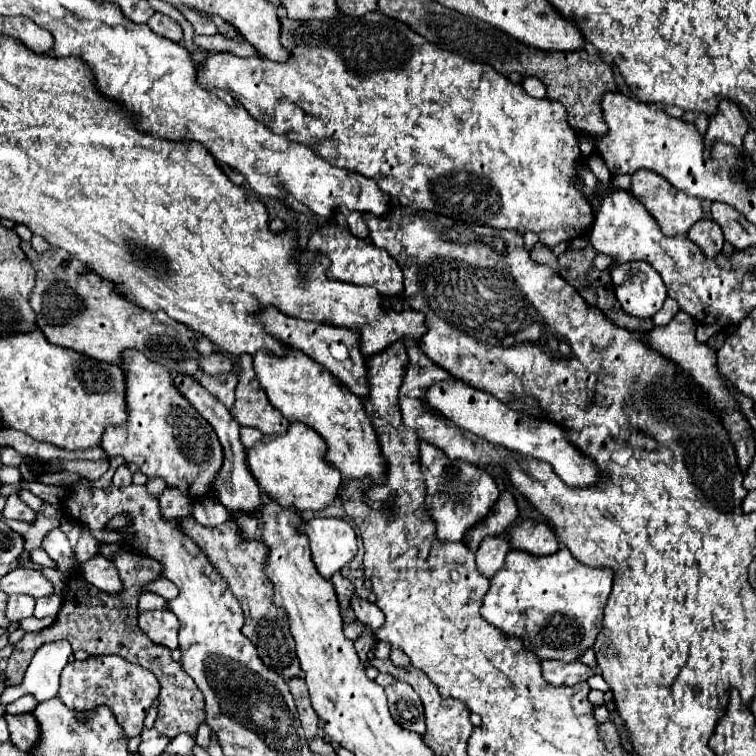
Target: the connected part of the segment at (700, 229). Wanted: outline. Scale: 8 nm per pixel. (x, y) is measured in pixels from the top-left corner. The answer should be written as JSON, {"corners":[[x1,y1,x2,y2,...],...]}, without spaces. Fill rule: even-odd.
{"corners":[[714,220,696,222,696,226,692,226,692,230,688,232,688,238,696,246,700,246,700,250,706,258,716,258,722,250,722,244,724,244,722,230]]}

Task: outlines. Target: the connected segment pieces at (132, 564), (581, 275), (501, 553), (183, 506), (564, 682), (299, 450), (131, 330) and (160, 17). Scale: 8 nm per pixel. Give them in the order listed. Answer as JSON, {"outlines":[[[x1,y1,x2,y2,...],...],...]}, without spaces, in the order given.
{"outlines":[[[120,548,114,558,114,566,118,568,120,580,122,580,122,590,116,594,108,594,104,590,98,590,96,586,88,584,82,576,82,570,78,568,76,572,66,576,66,592,62,600,62,608,58,612,58,620,50,624,48,628,42,628,38,632,26,632,24,638,14,646,12,656,8,658,8,666,4,672,4,682,6,686,18,686,24,680,24,672,28,668,28,662,32,660,34,652,44,644,52,640,68,640,72,644,72,650,86,650,90,656,100,656,100,654,120,654,128,662,140,664,148,668,160,682,160,704,158,704,158,718,154,728,160,730,164,736,170,740,176,738,176,734,186,732,186,734,196,734,198,726,206,718,204,710,204,698,202,692,198,690,196,682,182,670,178,662,172,660,172,654,166,646,160,646,152,642,138,626,138,596,144,586,150,582,162,578,162,564,154,558,148,558,144,554,134,554,128,548]],[[588,246,586,250,578,252,578,250,568,250,562,256,558,256,558,264,560,264,560,274,566,282,570,282,572,286,576,286,576,290,580,292,580,296,584,296,584,300,590,306,596,306,598,310,604,310,604,314,608,318,612,318,614,322,618,322,618,326,622,328,630,328,630,330,652,330,652,322,636,322,636,318,628,318,628,314,620,312,620,304,616,302,616,296,612,294,612,280,610,274,606,270,594,270,592,268,592,258,596,256,596,250,592,250,592,246]],[[502,536,484,538,476,552,478,572,486,578,492,578,496,574,496,570,500,570,504,566,508,550,510,550,510,544,506,538,502,538]],[[166,488,158,502,160,502,160,514,164,519,170,520,188,516,194,506,190,498,184,498,178,490,172,490,172,488]],[[542,660,542,676,546,682,550,682,554,686,574,686,592,674,594,674,594,670,582,662]],[[294,422,288,426,288,434,284,436,272,436,256,444,248,452,248,466,260,484,262,492,276,498,280,506,288,508,294,504,296,510,312,510,320,512,326,506,330,506,336,496,342,482,342,476,336,466,332,466,326,458,328,444,326,440,312,430,306,424]],[[24,242,22,250,36,270,36,288,32,290,30,304,38,316,38,328,48,342,116,366,122,366,122,352,134,348,166,366,172,376,194,376,194,372,202,370,198,362,202,354,196,350,196,334,188,326,168,318,164,312,154,314,130,302,118,294,114,282,100,278,90,266,66,250,50,248,48,252,38,254,30,242]],[[156,12,150,20,148,20,148,26,152,28,152,32,164,36,164,38,182,38,182,28,168,16]]]}

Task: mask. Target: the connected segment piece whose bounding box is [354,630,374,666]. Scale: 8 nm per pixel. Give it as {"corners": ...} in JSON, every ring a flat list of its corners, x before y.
{"corners":[[366,630,354,644,356,644,356,652,360,654,362,666,366,666,366,662,368,662,368,652,370,652,370,648,374,646,374,636]]}

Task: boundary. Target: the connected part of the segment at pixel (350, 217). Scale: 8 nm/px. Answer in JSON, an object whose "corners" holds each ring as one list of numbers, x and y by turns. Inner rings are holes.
{"corners":[[342,210,344,214,346,214,346,220,348,220,348,228,350,228,350,232,354,234,354,236,358,236,358,238,366,238,368,236,368,226,364,224,364,220,362,220,362,214,360,212,350,212,350,210]]}

